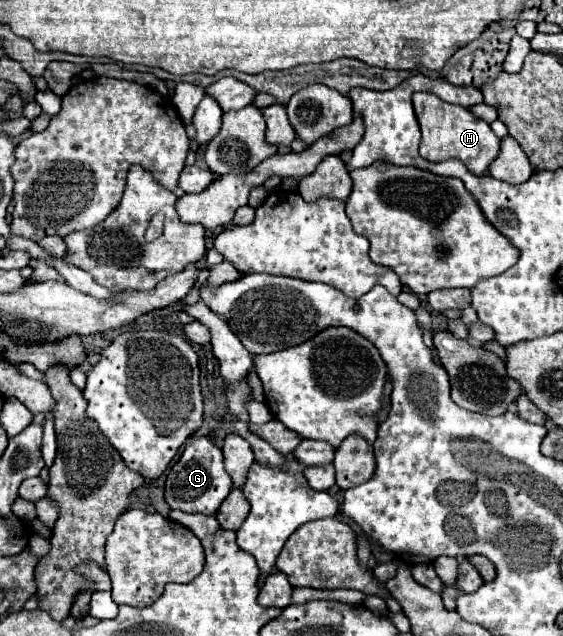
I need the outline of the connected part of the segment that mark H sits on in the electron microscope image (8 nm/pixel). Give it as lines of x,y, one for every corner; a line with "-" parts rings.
415,92
413,94
413,108
421,126
421,146
419,154
431,162
443,162
449,158
461,160
475,176
483,176
491,162
497,158
501,140
493,134
491,126
481,118
475,118
469,108
443,102
431,92

